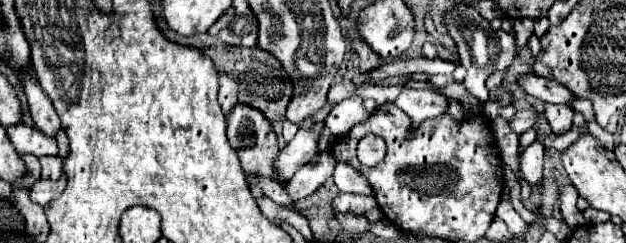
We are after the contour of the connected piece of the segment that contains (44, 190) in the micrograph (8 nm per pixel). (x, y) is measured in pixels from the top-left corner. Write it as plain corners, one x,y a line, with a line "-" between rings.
63,172
57,181
40,178
29,190
29,197
41,206
46,206
51,200
58,198
67,185
67,175

